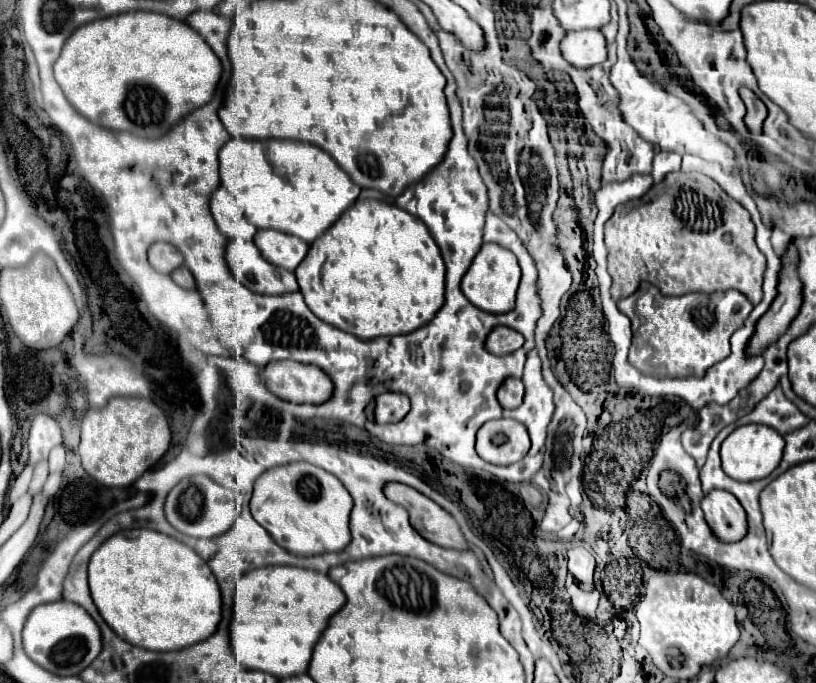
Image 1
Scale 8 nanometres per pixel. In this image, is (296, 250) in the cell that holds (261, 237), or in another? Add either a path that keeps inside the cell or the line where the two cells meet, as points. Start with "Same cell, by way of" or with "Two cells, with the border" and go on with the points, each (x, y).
Same cell, by way of (278, 256), (300, 255)

